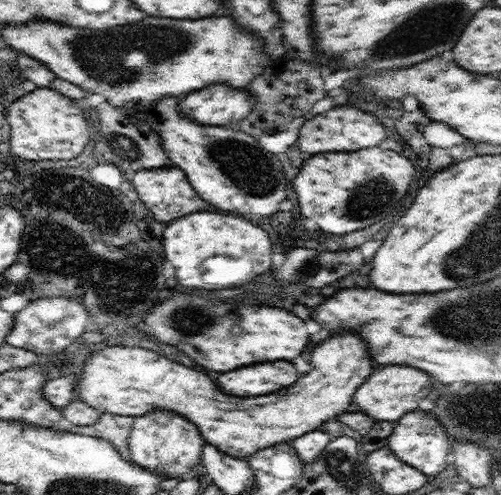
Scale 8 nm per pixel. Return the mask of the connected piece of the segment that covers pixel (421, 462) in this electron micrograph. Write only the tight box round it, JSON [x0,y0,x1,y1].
[386,409,452,479]

